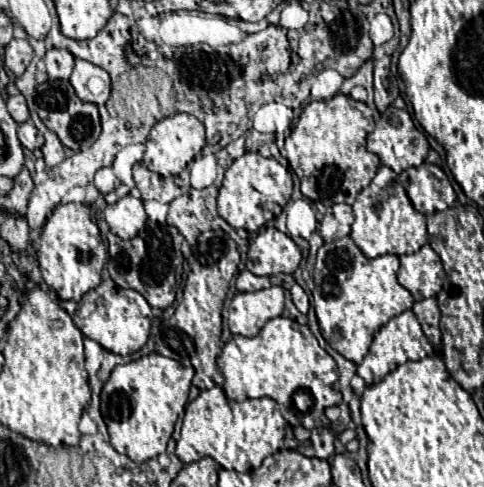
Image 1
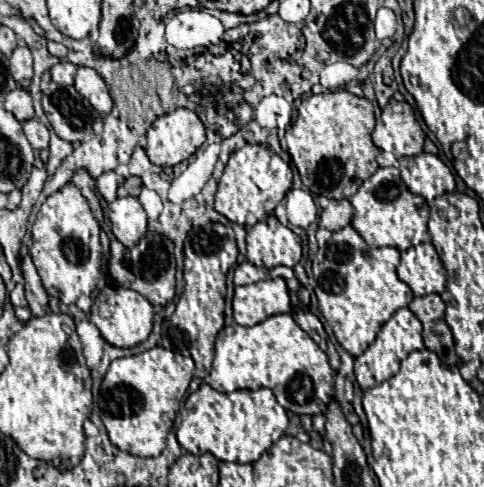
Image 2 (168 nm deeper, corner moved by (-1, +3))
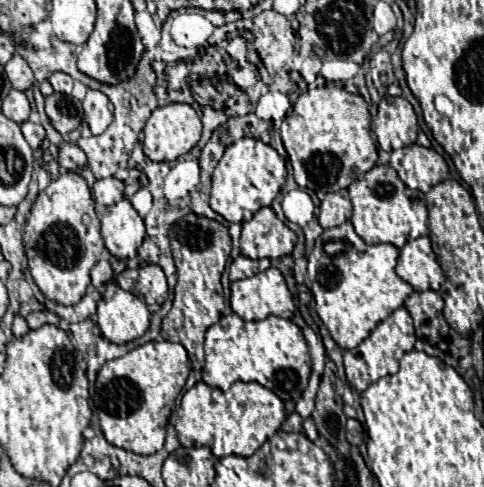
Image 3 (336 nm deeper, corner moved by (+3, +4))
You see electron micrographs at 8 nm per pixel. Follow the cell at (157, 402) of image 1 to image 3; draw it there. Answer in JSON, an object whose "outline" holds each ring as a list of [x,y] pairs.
{"outline":[[[168,340],[142,344],[122,358],[106,362],[98,372],[94,394],[94,404],[106,440],[136,454],[154,454],[164,448],[166,424],[188,374],[190,360],[184,346]]]}

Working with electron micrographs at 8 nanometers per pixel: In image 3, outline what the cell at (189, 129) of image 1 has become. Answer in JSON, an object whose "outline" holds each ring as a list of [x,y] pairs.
{"outline":[[[168,104],[168,106],[156,108],[150,114],[150,118],[146,120],[146,126],[144,126],[144,134],[146,134],[146,138],[142,142],[144,154],[154,162],[172,162],[198,144],[200,134],[202,134],[202,122],[192,106]]]}

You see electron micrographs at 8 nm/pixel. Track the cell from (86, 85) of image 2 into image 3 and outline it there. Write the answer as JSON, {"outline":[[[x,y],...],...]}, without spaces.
{"outline":[[[88,90],[86,98],[84,98],[84,120],[90,126],[94,136],[102,134],[110,126],[110,122],[112,122],[110,102],[102,92]]]}

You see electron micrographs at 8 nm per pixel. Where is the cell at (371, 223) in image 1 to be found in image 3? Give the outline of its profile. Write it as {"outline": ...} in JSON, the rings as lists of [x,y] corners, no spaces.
{"outline":[[[374,166],[362,176],[362,180],[354,180],[348,186],[348,194],[354,204],[354,230],[366,244],[390,242],[396,248],[402,248],[408,240],[428,234],[428,210],[424,194],[420,190],[410,190],[398,178],[392,166]]]}

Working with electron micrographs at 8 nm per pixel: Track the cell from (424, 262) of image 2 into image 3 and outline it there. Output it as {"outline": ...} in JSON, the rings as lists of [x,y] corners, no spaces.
{"outline":[[[420,236],[404,244],[404,248],[400,250],[396,272],[416,292],[440,290],[444,282],[444,272],[436,260],[436,254],[432,252],[428,236]]]}

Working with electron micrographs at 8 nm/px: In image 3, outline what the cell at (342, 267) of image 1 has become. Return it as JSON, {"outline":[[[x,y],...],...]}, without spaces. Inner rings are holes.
{"outline":[[[350,222],[324,230],[318,238],[312,254],[308,256],[310,290],[316,300],[316,312],[338,346],[356,348],[364,338],[368,338],[378,322],[388,318],[414,292],[412,286],[394,270],[398,254],[400,250],[392,244],[366,244]],[[334,240],[342,242],[344,250],[330,256],[324,252],[324,244]]]}

